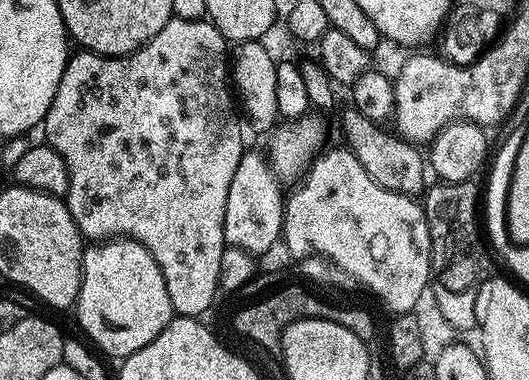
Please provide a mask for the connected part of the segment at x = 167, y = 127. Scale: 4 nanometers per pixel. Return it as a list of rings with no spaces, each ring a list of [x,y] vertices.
[[[172,16],[169,21],[154,37],[151,38],[146,45],[142,45],[140,49],[134,53],[126,53],[124,57],[102,57],[99,53],[90,53],[88,51],[77,51],[70,56],[67,67],[63,71],[63,79],[59,79],[59,87],[55,91],[55,99],[51,103],[51,107],[47,111],[43,122],[43,130],[45,129],[44,140],[56,151],[63,159],[63,163],[67,167],[67,175],[69,176],[69,190],[64,195],[64,202],[69,206],[71,215],[75,219],[75,223],[79,227],[82,238],[88,239],[93,243],[100,243],[106,239],[132,239],[138,241],[140,245],[151,254],[155,259],[155,263],[159,263],[159,271],[163,271],[163,279],[167,283],[167,295],[171,295],[171,307],[174,314],[178,317],[195,317],[200,318],[201,313],[205,313],[213,305],[213,296],[219,293],[218,281],[220,279],[220,256],[226,247],[225,232],[223,231],[223,215],[227,211],[227,190],[231,187],[231,179],[235,176],[235,167],[239,167],[239,159],[247,151],[247,145],[241,138],[241,125],[238,110],[235,108],[234,98],[231,96],[231,85],[227,80],[227,42],[223,35],[219,35],[219,31],[207,19],[192,21],[191,19],[179,19]]]

